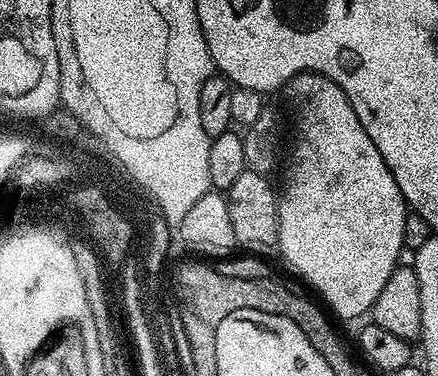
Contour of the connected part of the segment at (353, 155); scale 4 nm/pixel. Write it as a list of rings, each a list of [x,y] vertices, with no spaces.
[[[298,73],[296,77],[291,78],[289,82],[290,89],[291,101],[299,108],[299,142],[296,143],[295,150],[291,153],[291,166],[287,169],[287,178],[283,181],[283,189],[281,185],[278,248],[280,250],[283,249],[284,259],[317,292],[323,293],[324,298],[322,297],[322,300],[330,306],[333,313],[333,308],[335,308],[336,314],[334,313],[334,316],[336,318],[338,318],[337,316],[344,317],[345,320],[351,321],[354,317],[361,316],[362,313],[370,314],[374,310],[377,295],[381,295],[381,287],[385,287],[389,275],[400,264],[401,258],[399,258],[399,253],[402,254],[404,252],[403,236],[405,235],[405,219],[409,212],[409,206],[407,200],[403,198],[401,191],[397,187],[397,179],[393,179],[389,167],[385,167],[385,159],[381,159],[381,151],[377,151],[377,147],[373,143],[373,139],[369,139],[365,127],[361,127],[361,119],[357,119],[357,111],[353,111],[345,91],[341,91],[341,87],[337,87],[337,83],[333,83],[330,79],[321,76],[319,73]]]

